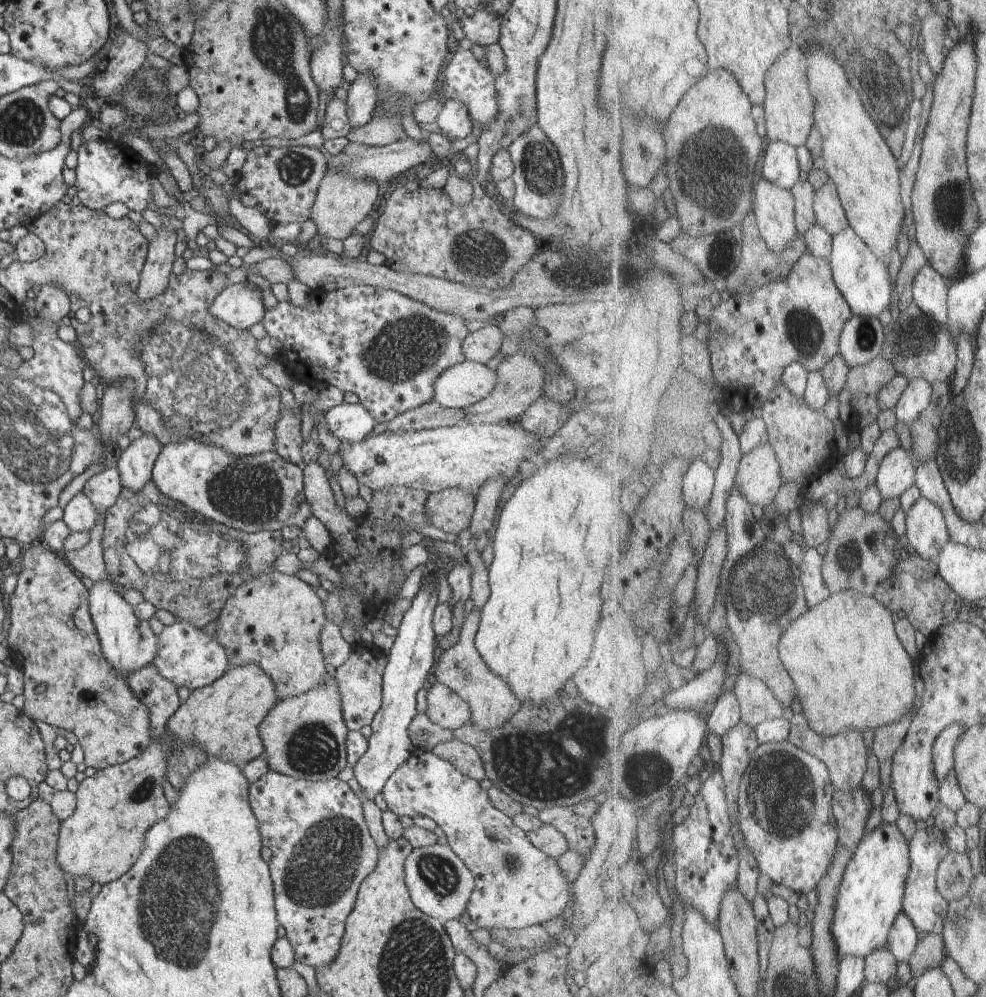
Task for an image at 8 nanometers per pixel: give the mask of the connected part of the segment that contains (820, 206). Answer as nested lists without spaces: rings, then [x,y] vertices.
[[[836,182],[826,184],[817,194],[816,210],[819,225],[828,228],[835,236],[851,228],[851,221]]]

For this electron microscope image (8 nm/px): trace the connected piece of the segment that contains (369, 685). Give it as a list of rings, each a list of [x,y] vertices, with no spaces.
[[[361,641],[352,647],[350,658],[338,666],[334,672],[340,696],[342,696],[342,713],[348,731],[360,731],[371,725],[374,716],[380,711],[383,702],[383,675],[387,666],[387,657],[378,648],[367,648]]]

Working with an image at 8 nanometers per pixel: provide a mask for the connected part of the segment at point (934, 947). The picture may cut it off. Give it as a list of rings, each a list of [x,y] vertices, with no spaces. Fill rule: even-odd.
[[[925,934],[920,942],[918,951],[914,954],[911,964],[914,968],[914,975],[920,978],[934,970],[943,967],[950,957],[946,936],[940,934]]]

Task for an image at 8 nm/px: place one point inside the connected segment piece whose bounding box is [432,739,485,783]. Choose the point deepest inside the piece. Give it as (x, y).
(464, 758)

